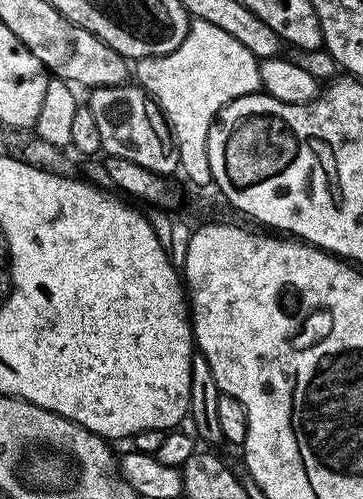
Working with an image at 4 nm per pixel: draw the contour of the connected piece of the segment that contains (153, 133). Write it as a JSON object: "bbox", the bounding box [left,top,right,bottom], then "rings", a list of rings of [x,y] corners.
{"bbox":[85,83,179,176],"rings":[[[122,83],[116,87],[97,87],[85,99],[85,106],[97,120],[97,130],[101,132],[101,145],[107,155],[125,157],[158,175],[174,176],[179,171],[179,154],[175,138],[171,136],[171,126],[159,104],[144,88]]]}

